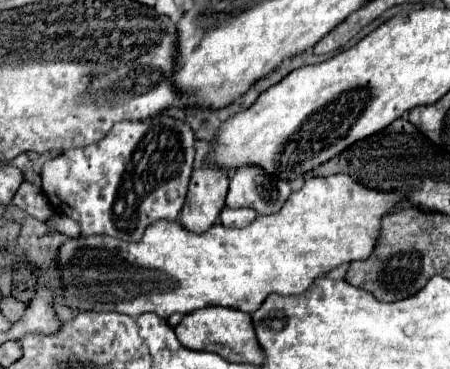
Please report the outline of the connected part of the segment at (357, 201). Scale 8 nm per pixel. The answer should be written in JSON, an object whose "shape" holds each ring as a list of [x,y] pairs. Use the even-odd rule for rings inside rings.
{"shape":[[[350,175],[308,177],[300,191],[294,191],[280,213],[260,215],[244,229],[210,227],[204,235],[196,235],[170,221],[152,223],[140,243],[116,243],[108,249],[102,235],[70,239],[60,247],[60,271],[66,287],[66,301],[78,311],[118,311],[124,315],[142,315],[146,311],[168,319],[172,313],[192,313],[204,307],[230,307],[254,313],[268,295],[300,295],[314,279],[330,273],[342,263],[362,261],[372,255],[382,217],[390,215],[404,201],[404,191],[378,191],[356,183]]]}

